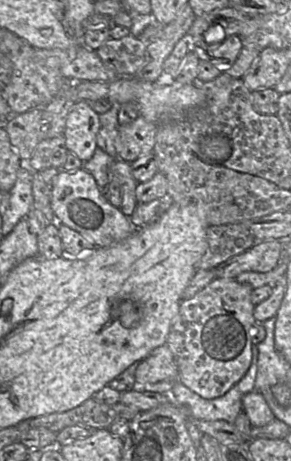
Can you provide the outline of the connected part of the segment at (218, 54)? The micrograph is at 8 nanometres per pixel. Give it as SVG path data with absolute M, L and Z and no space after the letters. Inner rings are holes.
M201 35L201 40L206 43L204 49L189 43L188 51L192 48L199 60L209 60L222 71L235 62L243 47L242 41L237 35L229 35L221 41L210 44L205 41L205 35Z

